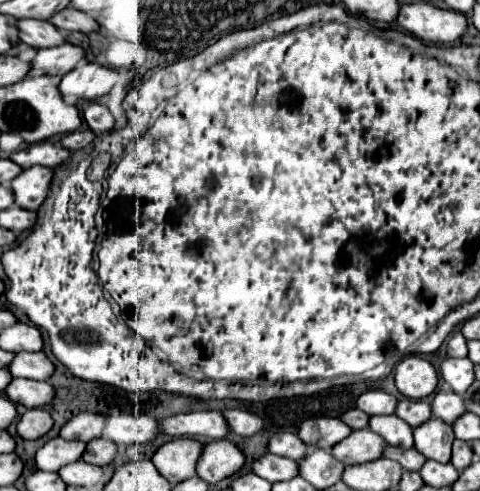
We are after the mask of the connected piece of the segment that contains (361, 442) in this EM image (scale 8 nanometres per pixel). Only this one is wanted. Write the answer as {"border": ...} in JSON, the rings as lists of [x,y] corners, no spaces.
{"border":[[[365,428],[365,430],[353,430],[351,436],[339,442],[331,452],[345,466],[357,466],[381,458],[383,448],[385,440],[379,434]]]}

